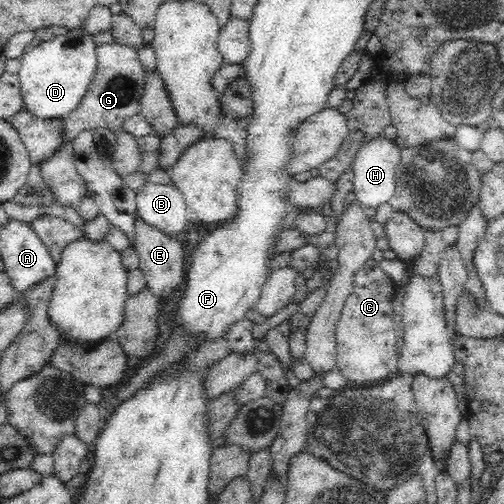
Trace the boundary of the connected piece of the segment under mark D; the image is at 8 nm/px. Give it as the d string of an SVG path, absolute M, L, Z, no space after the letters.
M82 24L67 29L64 34L40 41L38 45L33 46L32 50L21 54L22 65L17 75L20 77L20 83L22 83L24 109L42 118L64 118L78 108L86 95L94 74L96 74L96 68L98 68L96 48L99 44L96 43L94 36L95 34L90 33Z

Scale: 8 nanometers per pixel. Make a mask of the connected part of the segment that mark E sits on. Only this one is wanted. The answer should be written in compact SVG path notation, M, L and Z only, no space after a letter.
M137 210L135 212L134 228L133 247L139 254L139 267L146 275L147 287L163 301L184 280L184 270L182 270L184 268L183 244L176 239L176 236L168 235L168 233L148 224L140 217Z

